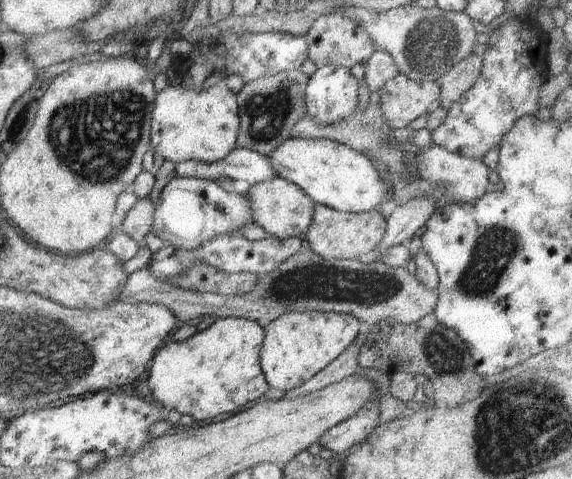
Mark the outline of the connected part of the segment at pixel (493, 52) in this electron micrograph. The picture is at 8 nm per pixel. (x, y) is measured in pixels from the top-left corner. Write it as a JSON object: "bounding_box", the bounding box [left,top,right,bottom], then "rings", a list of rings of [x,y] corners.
{"bounding_box":[431,17,547,160],"rings":[[[517,17],[486,33],[488,49],[482,57],[480,75],[473,86],[451,105],[444,121],[431,133],[436,146],[453,154],[482,160],[490,149],[500,147],[504,135],[517,119],[538,111],[540,86],[547,78],[546,63],[534,60],[526,41],[546,41],[547,37],[540,33],[538,37],[531,37],[530,31],[534,31],[534,26]]]}

